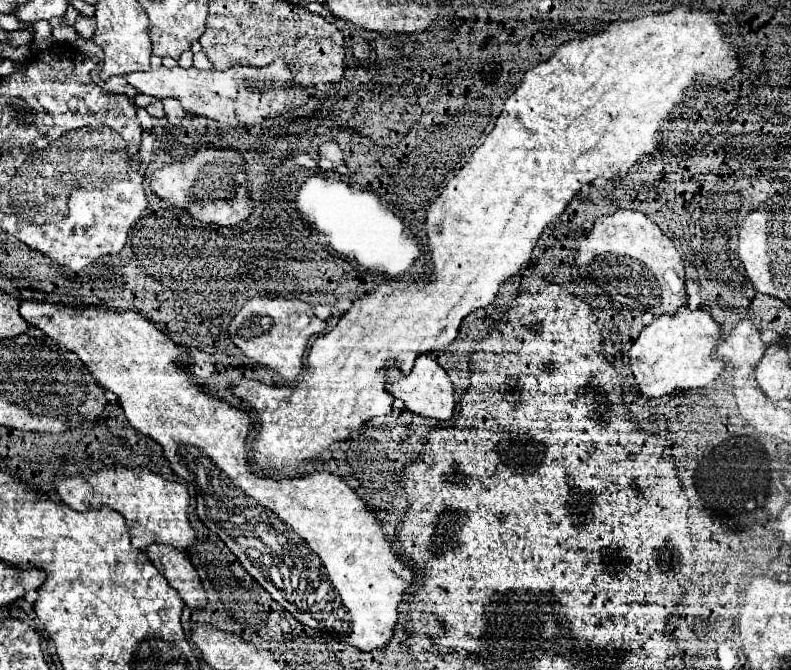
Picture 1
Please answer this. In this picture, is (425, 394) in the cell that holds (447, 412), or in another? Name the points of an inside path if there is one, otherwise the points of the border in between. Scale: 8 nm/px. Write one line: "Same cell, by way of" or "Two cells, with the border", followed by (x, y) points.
Same cell, by way of (430, 411)

